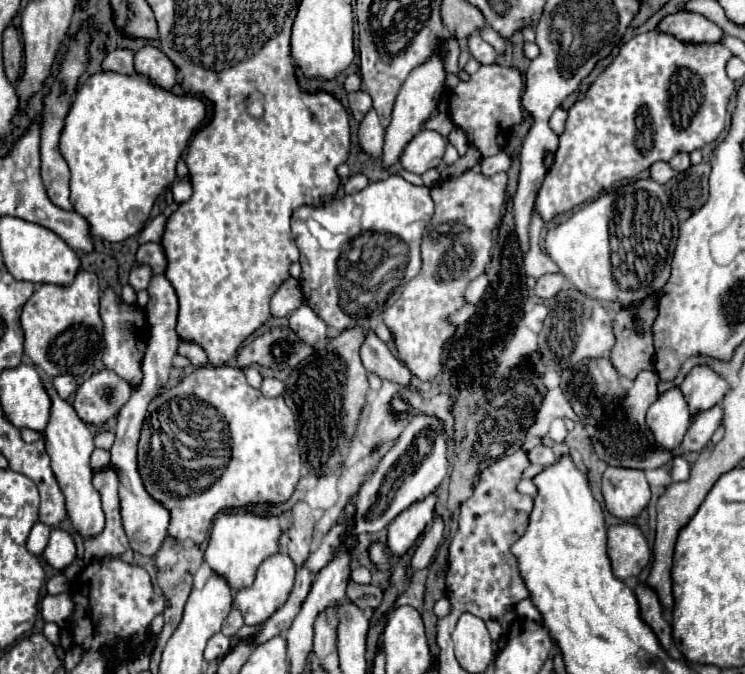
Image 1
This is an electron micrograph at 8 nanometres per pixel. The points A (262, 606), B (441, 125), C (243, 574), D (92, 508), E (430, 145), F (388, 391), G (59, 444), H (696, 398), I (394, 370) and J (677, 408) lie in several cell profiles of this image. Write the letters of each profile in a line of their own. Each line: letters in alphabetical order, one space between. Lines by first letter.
A
B
C
D G
E
F
H
I
J

